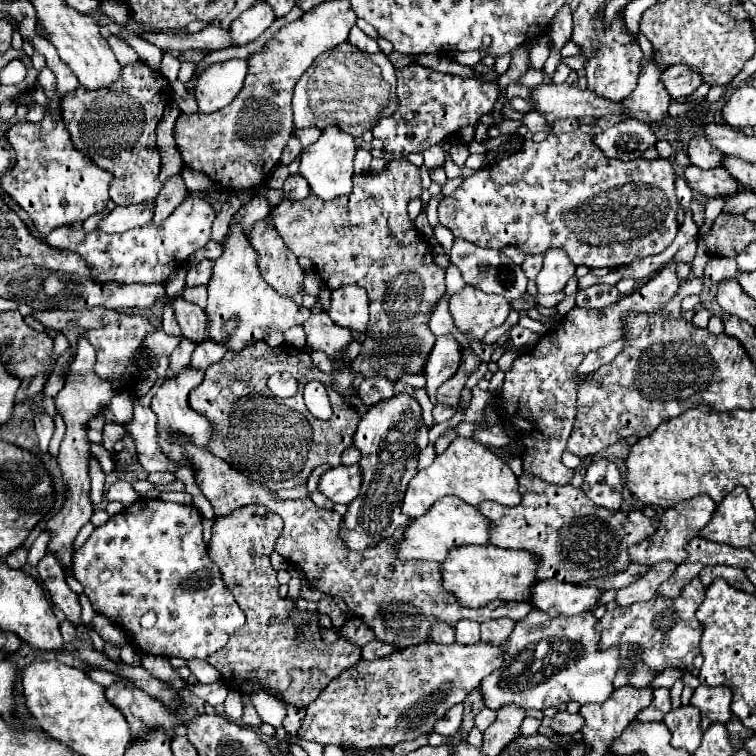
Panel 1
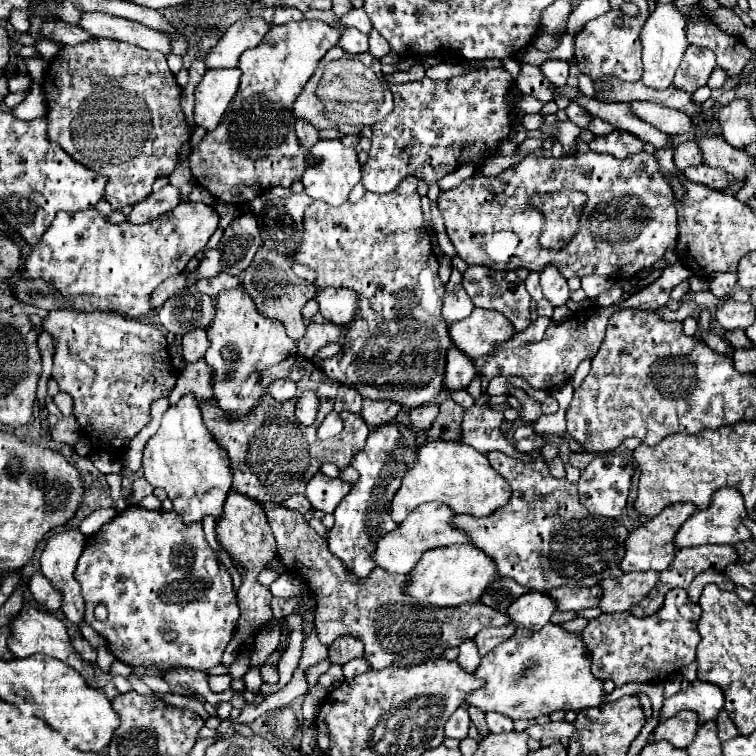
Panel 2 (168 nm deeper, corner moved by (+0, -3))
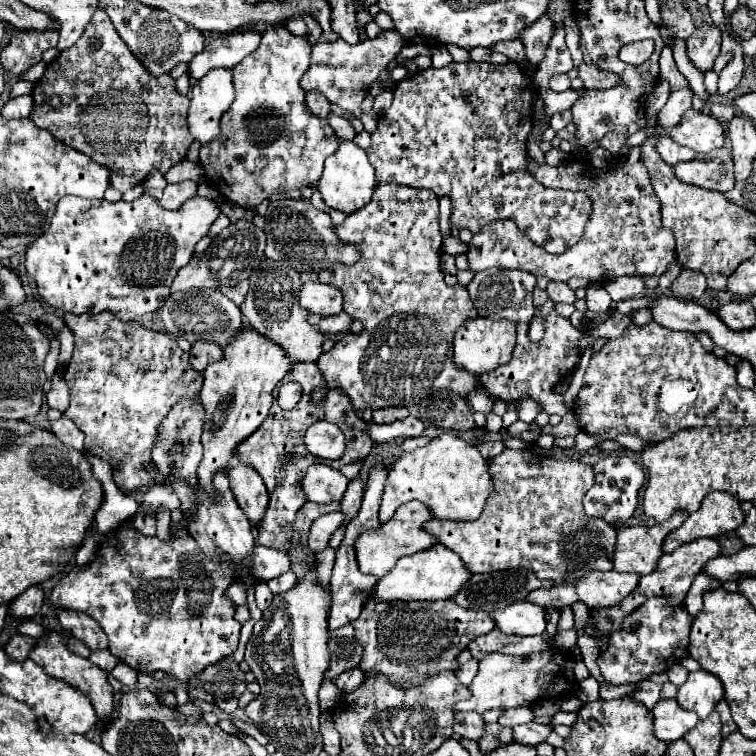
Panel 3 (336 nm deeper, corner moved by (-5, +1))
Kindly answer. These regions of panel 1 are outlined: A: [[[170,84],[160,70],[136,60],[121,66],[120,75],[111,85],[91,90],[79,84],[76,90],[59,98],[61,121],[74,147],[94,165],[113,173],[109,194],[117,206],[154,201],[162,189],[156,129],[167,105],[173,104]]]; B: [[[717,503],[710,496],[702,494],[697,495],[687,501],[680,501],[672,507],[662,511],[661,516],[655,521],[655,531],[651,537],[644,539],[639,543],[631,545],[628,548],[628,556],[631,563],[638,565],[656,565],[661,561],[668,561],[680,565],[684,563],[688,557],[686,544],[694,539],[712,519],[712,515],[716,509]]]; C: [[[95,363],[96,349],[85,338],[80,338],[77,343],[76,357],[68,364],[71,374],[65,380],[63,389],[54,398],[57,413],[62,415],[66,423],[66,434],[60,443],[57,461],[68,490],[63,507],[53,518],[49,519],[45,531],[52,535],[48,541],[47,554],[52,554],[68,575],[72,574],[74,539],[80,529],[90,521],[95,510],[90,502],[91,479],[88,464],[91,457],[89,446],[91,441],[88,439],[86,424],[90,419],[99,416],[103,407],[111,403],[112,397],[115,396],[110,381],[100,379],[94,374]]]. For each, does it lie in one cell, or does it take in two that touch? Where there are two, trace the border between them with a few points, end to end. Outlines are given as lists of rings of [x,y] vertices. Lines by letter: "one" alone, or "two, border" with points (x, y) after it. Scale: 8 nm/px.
A: one
B: one
C: one

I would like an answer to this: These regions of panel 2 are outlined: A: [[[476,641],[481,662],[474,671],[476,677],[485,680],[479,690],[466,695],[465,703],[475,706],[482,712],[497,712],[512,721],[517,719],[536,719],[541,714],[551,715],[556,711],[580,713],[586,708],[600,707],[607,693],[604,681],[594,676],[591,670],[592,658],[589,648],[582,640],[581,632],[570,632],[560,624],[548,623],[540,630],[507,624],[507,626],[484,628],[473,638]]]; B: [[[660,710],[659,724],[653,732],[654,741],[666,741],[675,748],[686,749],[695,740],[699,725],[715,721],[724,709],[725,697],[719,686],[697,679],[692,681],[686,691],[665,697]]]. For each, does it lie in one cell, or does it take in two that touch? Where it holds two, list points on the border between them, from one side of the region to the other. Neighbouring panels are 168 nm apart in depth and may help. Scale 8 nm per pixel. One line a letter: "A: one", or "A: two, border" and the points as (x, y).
A: two, border (515, 625), (509, 637), (481, 657)
B: two, border (660, 721), (680, 710), (691, 709), (696, 714), (699, 724)

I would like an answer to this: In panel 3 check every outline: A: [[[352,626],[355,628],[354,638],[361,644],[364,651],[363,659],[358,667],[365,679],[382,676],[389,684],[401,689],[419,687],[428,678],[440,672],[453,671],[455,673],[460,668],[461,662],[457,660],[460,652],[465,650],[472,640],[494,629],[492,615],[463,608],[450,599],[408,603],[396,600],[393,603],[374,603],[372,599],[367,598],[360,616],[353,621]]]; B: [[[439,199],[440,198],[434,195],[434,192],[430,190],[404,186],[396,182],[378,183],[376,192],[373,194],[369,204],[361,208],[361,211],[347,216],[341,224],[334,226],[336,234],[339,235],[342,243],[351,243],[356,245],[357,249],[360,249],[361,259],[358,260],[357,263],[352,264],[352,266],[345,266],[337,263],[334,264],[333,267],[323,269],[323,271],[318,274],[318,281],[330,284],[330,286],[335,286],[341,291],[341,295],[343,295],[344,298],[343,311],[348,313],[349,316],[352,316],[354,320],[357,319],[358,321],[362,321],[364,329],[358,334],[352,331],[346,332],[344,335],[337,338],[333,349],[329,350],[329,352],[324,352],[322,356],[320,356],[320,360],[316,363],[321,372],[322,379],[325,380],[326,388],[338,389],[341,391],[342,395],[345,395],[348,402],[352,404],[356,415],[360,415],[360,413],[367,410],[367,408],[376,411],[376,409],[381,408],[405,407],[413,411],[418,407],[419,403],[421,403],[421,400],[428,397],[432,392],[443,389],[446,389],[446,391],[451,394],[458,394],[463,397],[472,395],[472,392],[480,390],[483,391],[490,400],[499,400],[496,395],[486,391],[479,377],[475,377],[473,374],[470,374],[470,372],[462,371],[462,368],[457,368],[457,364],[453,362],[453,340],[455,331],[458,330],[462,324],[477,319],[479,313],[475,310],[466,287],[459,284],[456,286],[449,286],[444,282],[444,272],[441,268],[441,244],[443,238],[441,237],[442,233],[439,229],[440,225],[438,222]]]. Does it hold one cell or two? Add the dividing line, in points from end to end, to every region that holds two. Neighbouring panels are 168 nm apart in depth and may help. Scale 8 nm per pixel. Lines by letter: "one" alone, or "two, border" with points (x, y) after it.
A: one
B: one

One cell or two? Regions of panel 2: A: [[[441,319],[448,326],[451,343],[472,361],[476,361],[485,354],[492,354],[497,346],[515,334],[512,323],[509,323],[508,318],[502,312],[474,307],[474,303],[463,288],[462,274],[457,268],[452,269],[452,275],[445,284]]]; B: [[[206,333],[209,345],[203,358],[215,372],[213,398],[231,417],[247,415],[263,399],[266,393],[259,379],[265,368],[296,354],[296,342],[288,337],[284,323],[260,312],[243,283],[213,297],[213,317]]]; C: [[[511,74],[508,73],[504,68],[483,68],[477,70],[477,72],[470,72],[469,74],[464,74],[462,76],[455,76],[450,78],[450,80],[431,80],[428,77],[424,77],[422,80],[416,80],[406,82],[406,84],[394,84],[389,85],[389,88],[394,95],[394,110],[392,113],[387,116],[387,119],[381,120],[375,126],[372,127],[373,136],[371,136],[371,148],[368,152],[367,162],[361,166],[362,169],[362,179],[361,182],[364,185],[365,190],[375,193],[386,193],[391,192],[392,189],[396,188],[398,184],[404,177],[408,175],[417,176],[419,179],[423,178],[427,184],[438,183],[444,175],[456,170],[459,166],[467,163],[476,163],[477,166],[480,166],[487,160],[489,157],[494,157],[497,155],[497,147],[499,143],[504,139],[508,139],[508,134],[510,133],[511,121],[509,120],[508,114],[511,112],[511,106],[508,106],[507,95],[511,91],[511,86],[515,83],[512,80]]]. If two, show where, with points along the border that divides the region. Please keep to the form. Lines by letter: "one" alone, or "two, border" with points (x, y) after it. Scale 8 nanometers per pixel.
A: two, border (475, 307), (466, 317), (459, 318), (447, 325)
B: one
C: one

